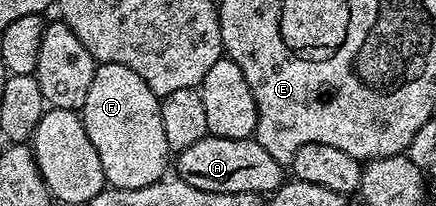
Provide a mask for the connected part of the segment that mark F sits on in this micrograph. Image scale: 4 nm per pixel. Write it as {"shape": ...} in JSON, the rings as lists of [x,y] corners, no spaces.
{"shape":[[[101,63],[92,75],[92,84],[88,87],[88,99],[84,99],[84,107],[80,111],[84,131],[88,131],[88,139],[92,139],[92,147],[96,147],[96,155],[100,155],[100,167],[104,167],[107,186],[115,189],[135,189],[148,187],[148,183],[156,183],[167,176],[166,164],[171,164],[172,154],[168,147],[168,139],[164,136],[164,119],[162,118],[162,102],[160,98],[136,75],[136,71],[128,71],[128,67],[120,67],[120,63]]]}

